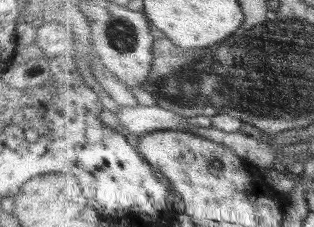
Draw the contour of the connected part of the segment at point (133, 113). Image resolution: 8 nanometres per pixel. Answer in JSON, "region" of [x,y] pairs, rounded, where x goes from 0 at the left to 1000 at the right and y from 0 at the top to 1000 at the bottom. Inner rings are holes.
{"region":[[[503,458],[475,467],[385,467],[363,493],[401,573],[446,604],[490,573],[583,568],[608,581],[618,524],[516,476]]]}

